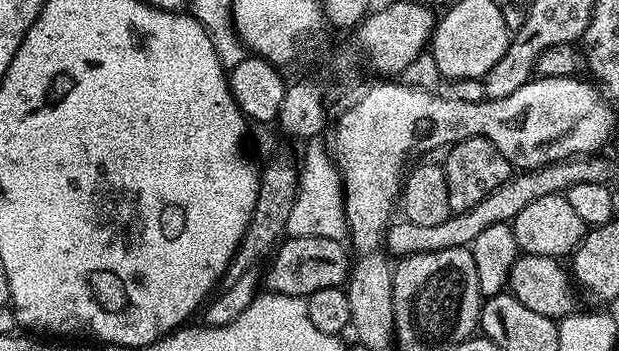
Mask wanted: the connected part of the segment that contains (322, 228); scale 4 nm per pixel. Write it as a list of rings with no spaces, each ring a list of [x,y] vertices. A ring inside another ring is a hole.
[[[310,147],[298,167],[298,200],[292,205],[292,217],[288,217],[287,232],[291,236],[315,235],[345,240],[348,235],[346,225],[346,197],[338,166],[327,148]]]

